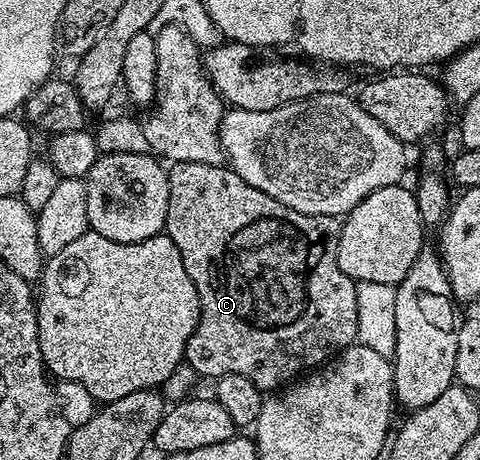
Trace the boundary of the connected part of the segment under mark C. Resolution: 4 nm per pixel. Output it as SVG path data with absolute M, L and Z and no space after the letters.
M176 163L170 168L167 180L169 181L169 209L165 234L171 238L173 245L177 245L177 253L181 253L181 261L185 261L185 273L189 273L189 281L193 281L199 298L199 320L187 342L185 356L186 366L190 367L196 376L204 375L208 381L217 380L222 375L249 377L249 381L257 384L260 391L271 393L328 362L343 348L352 346L358 340L357 283L339 267L341 227L332 216L297 213L281 205L281 201L269 197L269 193L261 193L261 189L253 189L253 185L245 182L227 165Z

